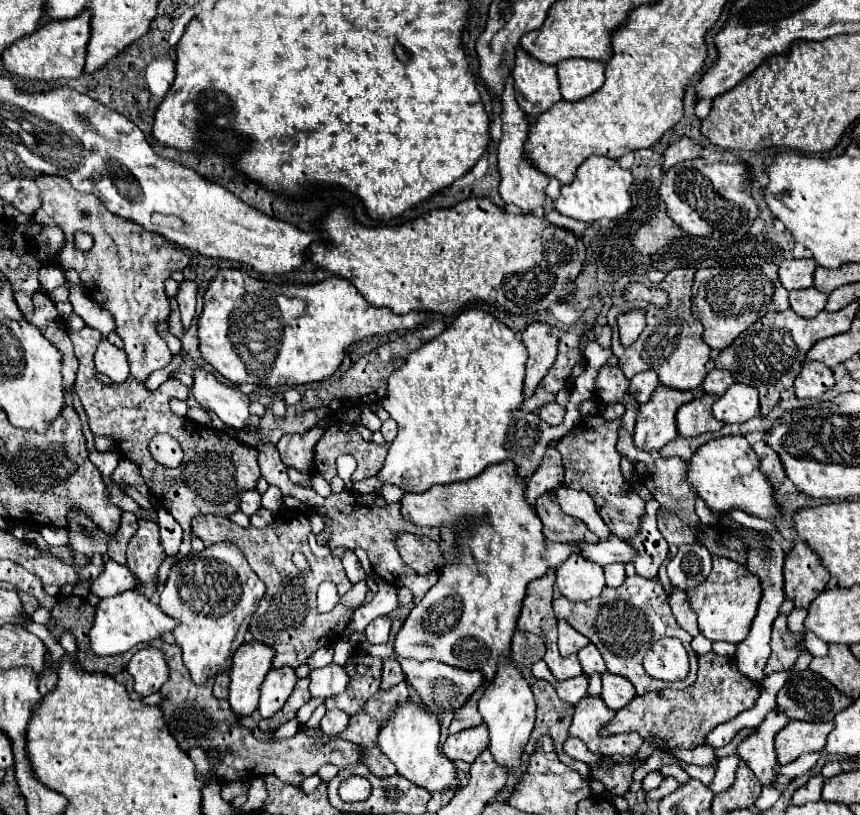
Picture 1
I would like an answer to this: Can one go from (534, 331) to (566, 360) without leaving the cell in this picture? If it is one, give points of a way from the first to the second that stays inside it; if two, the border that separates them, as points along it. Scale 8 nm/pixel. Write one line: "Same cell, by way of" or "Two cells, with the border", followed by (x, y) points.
Two cells, with the border (524, 398), (532, 397), (543, 377), (547, 375), (548, 370), (555, 364), (561, 332)

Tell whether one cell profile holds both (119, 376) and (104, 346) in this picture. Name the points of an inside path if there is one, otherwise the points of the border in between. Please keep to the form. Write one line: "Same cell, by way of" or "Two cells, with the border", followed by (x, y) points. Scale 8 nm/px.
Same cell, by way of (118, 365)

